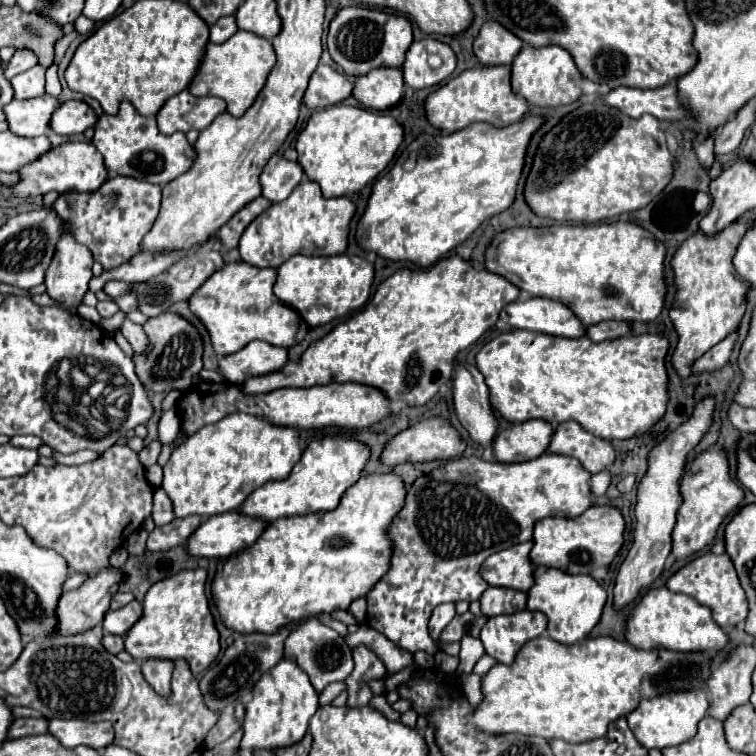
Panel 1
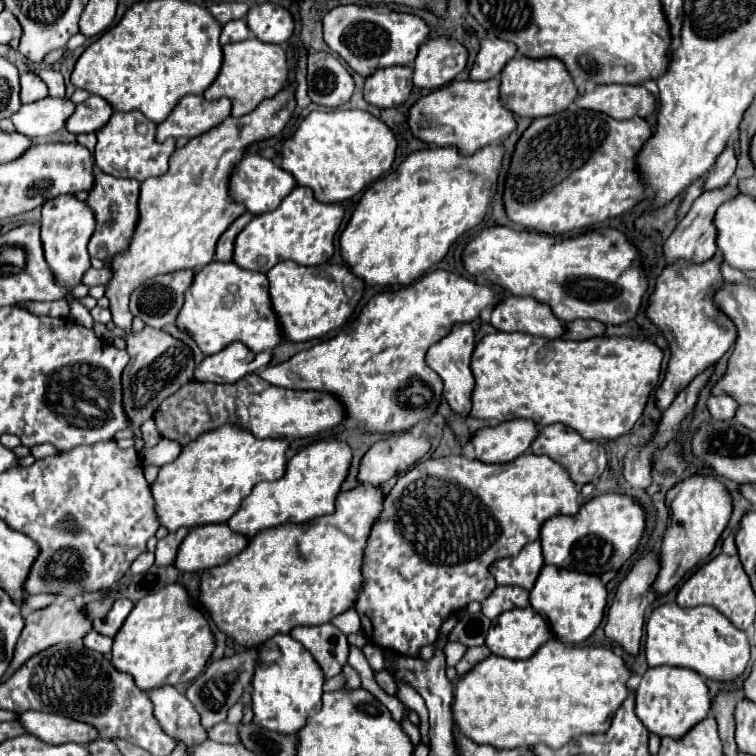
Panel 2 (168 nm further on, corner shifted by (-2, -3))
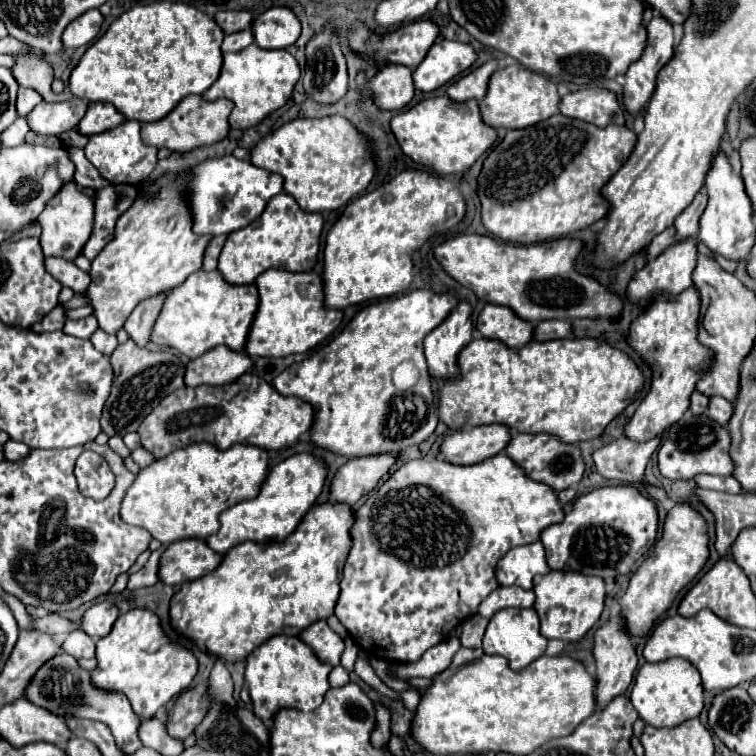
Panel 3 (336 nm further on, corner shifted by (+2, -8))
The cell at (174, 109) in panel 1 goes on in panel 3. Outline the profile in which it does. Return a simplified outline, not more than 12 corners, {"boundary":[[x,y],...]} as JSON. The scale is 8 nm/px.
{"boundary":[[188,96],[142,124],[148,146],[190,152],[228,136],[234,102]]}

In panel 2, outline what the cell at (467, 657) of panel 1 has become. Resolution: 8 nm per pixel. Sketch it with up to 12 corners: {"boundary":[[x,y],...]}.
{"boundary":[[460,643],[446,645],[446,663],[456,665],[466,653]]}

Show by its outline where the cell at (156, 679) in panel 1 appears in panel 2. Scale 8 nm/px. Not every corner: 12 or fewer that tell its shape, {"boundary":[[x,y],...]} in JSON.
{"boundary":[[180,689],[148,695],[168,735],[190,745],[208,739]]}

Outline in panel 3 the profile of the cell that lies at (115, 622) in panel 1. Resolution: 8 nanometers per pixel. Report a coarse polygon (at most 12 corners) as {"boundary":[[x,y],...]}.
{"boundary":[[110,602],[90,606],[82,630],[102,638],[114,626],[118,608]]}

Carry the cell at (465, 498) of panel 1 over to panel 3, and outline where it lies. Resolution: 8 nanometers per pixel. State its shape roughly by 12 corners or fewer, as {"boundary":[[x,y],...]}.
{"boundary":[[504,452],[354,512],[334,616],[416,662],[564,518]]}

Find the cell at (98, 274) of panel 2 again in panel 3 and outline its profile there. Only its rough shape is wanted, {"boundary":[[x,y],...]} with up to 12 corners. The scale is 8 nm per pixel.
{"boundary":[[44,258],[62,286],[84,292],[90,276],[68,260]]}

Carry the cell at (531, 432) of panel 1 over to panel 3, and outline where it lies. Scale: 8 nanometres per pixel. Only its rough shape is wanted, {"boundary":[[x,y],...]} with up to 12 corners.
{"boundary":[[500,424],[448,434],[438,456],[478,464],[510,442]]}

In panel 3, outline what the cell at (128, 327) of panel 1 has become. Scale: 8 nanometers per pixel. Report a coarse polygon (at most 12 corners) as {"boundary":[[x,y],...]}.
{"boundary":[[186,182],[136,200],[84,296],[116,334],[144,298],[202,266]]}

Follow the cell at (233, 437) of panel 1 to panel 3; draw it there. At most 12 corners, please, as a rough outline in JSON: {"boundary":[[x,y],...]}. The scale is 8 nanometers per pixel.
{"boundary":[[200,442],[140,468],[120,518],[164,546],[220,528],[262,448]]}

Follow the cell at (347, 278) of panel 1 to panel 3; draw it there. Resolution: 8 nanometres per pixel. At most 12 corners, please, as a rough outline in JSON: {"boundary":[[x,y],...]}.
{"boundary":[[274,268],[260,302],[250,358],[304,354],[342,322],[324,308],[314,272]]}

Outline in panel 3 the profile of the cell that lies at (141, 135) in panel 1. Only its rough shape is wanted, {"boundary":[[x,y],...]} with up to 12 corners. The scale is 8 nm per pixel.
{"boundary":[[140,122],[88,136],[86,158],[114,184],[140,184],[158,158]]}

